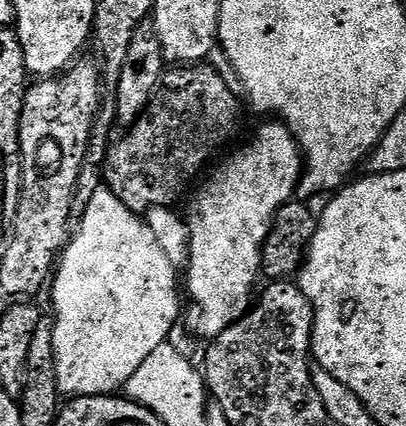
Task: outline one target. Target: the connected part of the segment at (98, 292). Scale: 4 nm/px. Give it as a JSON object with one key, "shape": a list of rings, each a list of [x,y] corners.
{"shape":[[[100,189],[91,195],[91,200],[87,203],[87,208],[83,211],[83,220],[79,223],[79,228],[66,240],[65,246],[57,260],[57,266],[53,271],[53,278],[49,283],[51,291],[51,307],[55,310],[55,327],[50,328],[51,332],[51,357],[55,368],[55,386],[67,397],[78,397],[80,395],[110,395],[118,392],[128,381],[129,377],[141,365],[153,351],[163,343],[168,342],[167,334],[171,331],[171,326],[175,323],[175,318],[180,318],[181,307],[175,300],[175,271],[176,268],[161,253],[161,245],[153,237],[153,233],[147,228],[146,222],[138,214],[131,212],[111,191]]]}

